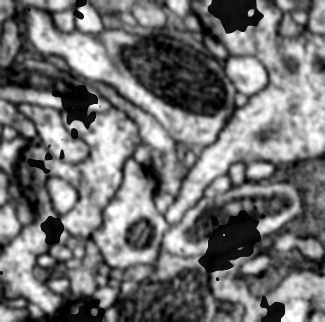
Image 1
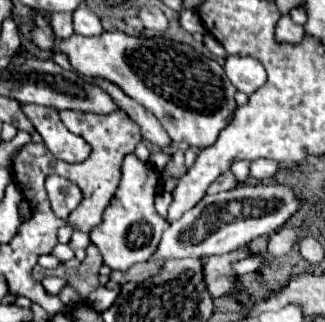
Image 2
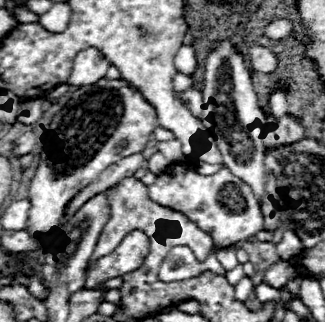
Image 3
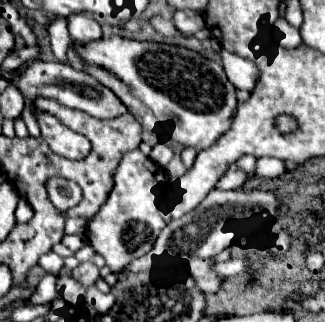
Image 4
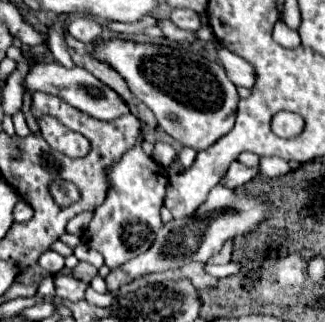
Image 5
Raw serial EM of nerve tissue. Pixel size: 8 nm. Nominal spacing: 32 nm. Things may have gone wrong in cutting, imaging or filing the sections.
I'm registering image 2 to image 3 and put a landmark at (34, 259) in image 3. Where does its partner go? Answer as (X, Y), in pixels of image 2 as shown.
(45, 50)

